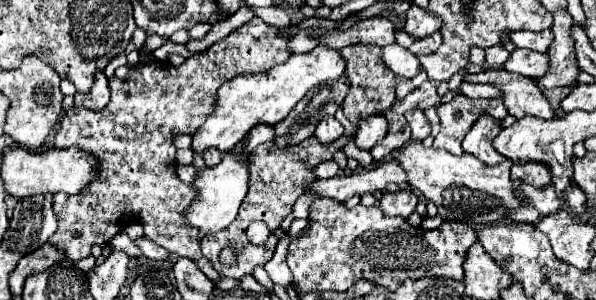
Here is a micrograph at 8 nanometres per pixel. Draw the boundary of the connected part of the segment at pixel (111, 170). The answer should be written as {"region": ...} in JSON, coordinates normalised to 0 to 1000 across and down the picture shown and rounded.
{"region":[[[423,60],[416,80],[396,93],[383,127],[356,147],[352,167],[339,180],[319,187],[309,213],[289,220],[282,207],[252,207],[228,233],[218,233],[215,260],[201,273],[191,260],[185,273],[188,327],[181,353],[168,373],[158,367],[138,367],[121,360],[107,380],[101,407],[101,433],[91,460],[94,493],[117,493],[128,487],[141,507],[161,513],[168,527],[168,593],[158,600],[148,627],[141,627],[128,653],[111,647],[91,647],[91,713],[97,727],[97,767],[84,793],[87,820],[97,833],[107,833],[111,860],[128,873],[151,853],[151,833],[158,813],[178,820],[195,780],[201,780],[215,747],[235,740],[242,760],[242,790],[299,853],[312,853],[329,873],[329,887],[356,933],[362,940],[369,913],[356,893],[356,880],[339,853],[336,840],[334,767],[315,753],[305,707],[312,687],[319,687],[329,653],[329,633],[317,613],[309,613],[302,593],[295,593],[295,487],[292,453],[295,447],[326,447],[336,427],[336,400],[349,393],[349,380],[362,353],[364,300],[396,247],[409,240],[443,240],[456,220],[483,200],[483,120],[473,120],[470,100],[446,87],[436,60]]]}

